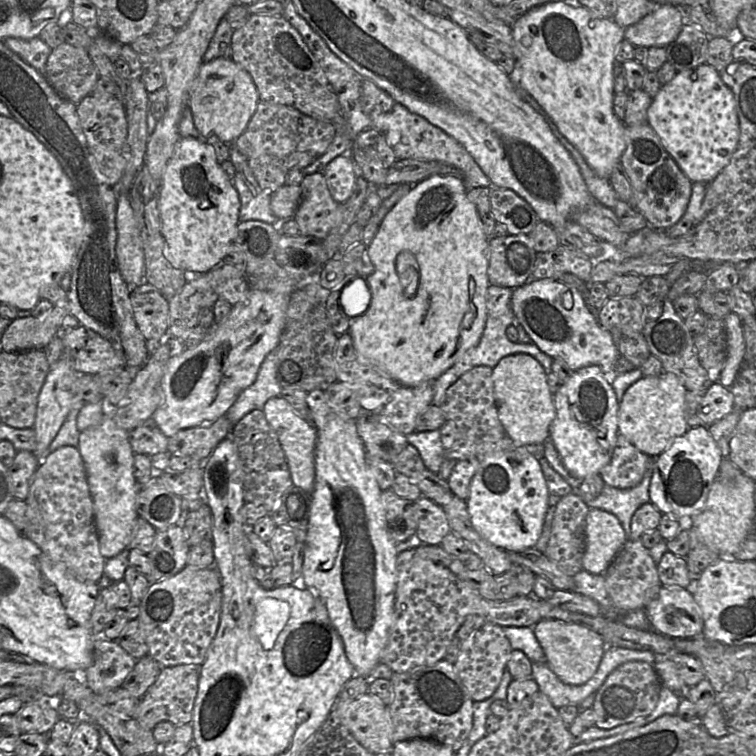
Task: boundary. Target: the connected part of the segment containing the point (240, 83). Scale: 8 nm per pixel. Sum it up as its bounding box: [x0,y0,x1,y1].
[189,57,259,145]

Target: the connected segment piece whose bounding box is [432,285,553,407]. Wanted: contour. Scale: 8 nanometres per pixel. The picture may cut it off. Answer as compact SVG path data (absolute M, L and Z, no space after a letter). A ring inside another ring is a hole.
M490 285L486 292L486 308L487 308L487 321L483 335L479 343L468 349L447 371L435 380L434 397L432 405L442 407L446 391L452 386L464 373L470 371L477 366L488 366L495 368L499 361L506 356L524 353L534 357L544 368L545 372L552 372L551 366L553 358L542 352L534 343L523 344L511 342L506 335L506 329L516 324L517 319L513 313L511 306L511 298L514 289L503 288L500 286Z

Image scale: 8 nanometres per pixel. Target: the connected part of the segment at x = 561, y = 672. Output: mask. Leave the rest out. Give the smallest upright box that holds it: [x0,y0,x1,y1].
[533,619,606,685]

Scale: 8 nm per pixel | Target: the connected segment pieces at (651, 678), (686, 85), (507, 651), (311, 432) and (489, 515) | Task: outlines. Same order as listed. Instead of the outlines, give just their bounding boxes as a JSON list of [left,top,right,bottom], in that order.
[[593,661,662,729],[647,63,739,184],[454,623,512,702],[263,397,317,494],[467,447,549,552]]

